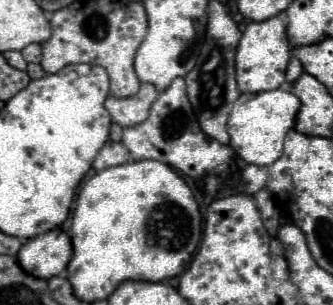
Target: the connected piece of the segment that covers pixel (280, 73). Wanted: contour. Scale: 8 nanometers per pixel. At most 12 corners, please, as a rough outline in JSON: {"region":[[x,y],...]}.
{"region":[[282,16],[248,22],[236,50],[240,92],[286,80]]}

